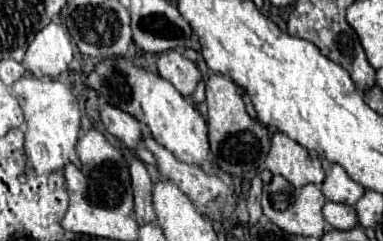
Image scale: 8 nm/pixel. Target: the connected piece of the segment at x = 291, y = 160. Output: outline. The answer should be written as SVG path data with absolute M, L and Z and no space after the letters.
M275 132L271 138L271 150L265 158L265 168L273 174L281 174L287 178L295 188L305 184L321 186L325 180L325 170L321 160L293 142L283 132Z

